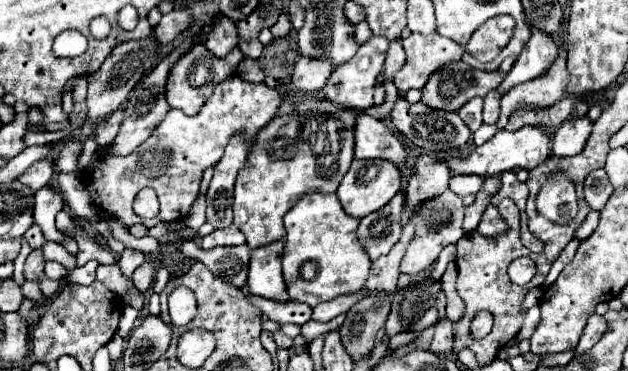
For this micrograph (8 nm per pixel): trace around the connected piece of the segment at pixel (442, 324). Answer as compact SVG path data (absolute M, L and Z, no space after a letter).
M448 317L438 319L438 323L434 325L434 339L430 349L434 353L450 353L452 351L452 321L448 321Z

